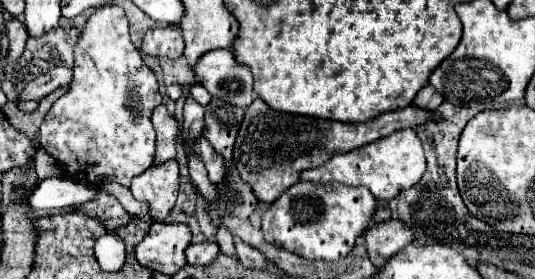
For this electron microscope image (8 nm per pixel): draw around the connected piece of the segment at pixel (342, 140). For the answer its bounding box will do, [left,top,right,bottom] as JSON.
[235,98,439,202]

